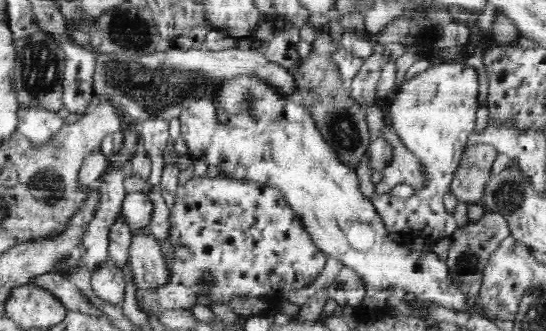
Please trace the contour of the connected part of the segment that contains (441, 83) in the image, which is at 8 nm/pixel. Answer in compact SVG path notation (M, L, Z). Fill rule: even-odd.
M446 63L431 66L421 74L405 80L392 95L392 103L388 107L391 128L419 163L419 168L423 171L423 186L415 189L410 197L404 199L394 198L389 193L384 195L372 193L372 204L380 213L390 233L399 233L403 237L430 237L430 239L438 240L450 237L451 233L457 229L457 221L447 212L443 197L450 193L456 169L469 146L469 137L475 131L476 110L479 107L478 86L478 75L473 67Z

